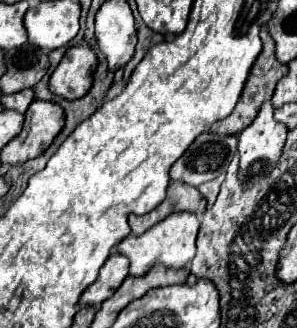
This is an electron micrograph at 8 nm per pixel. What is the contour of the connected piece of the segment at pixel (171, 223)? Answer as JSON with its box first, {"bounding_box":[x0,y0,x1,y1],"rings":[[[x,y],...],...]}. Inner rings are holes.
{"bounding_box":[116,214,200,276],"rings":[[[174,214],[168,220],[152,226],[152,230],[148,230],[144,236],[130,234],[116,246],[116,252],[130,260],[130,268],[128,268],[130,276],[144,276],[154,266],[160,266],[160,264],[164,268],[174,268],[174,270],[188,268],[188,264],[196,254],[194,242],[196,242],[198,228],[200,228],[200,220],[194,214]]]}

